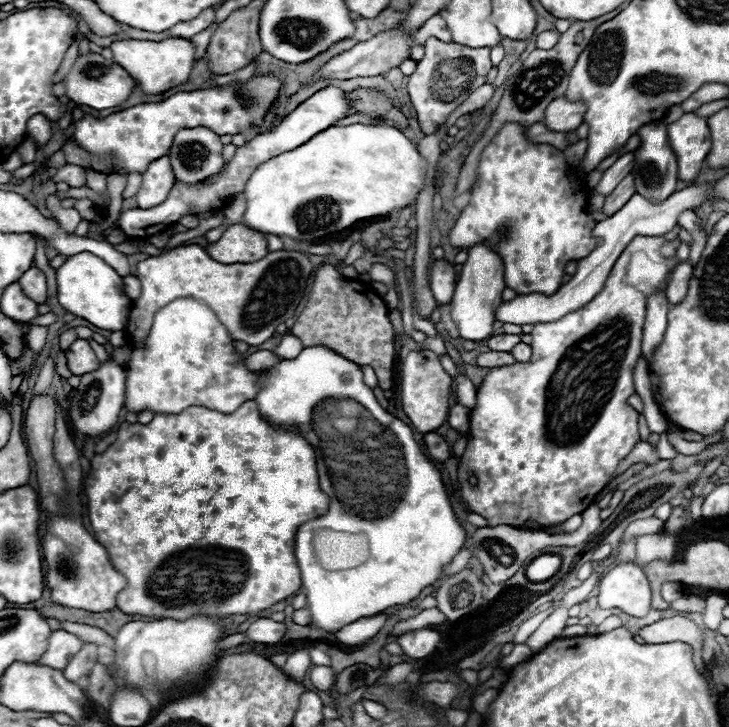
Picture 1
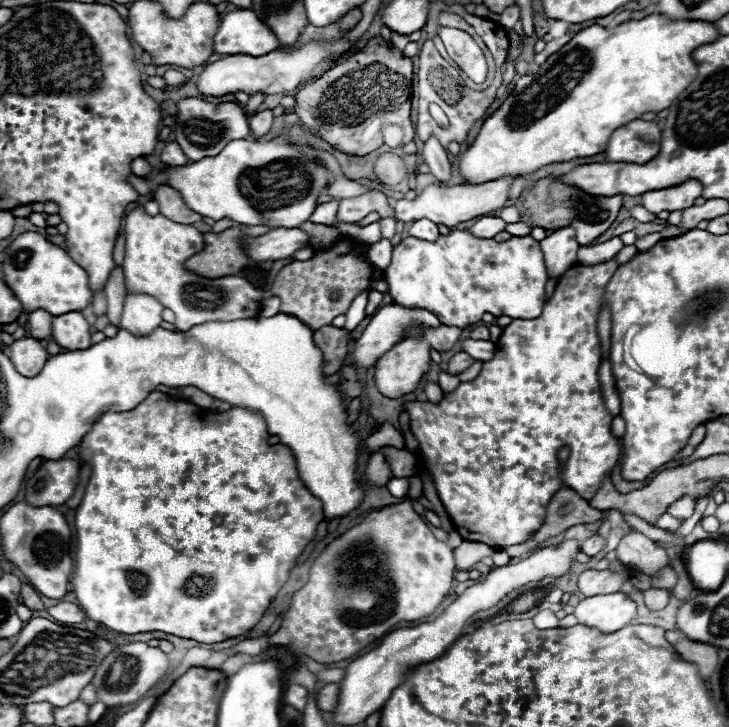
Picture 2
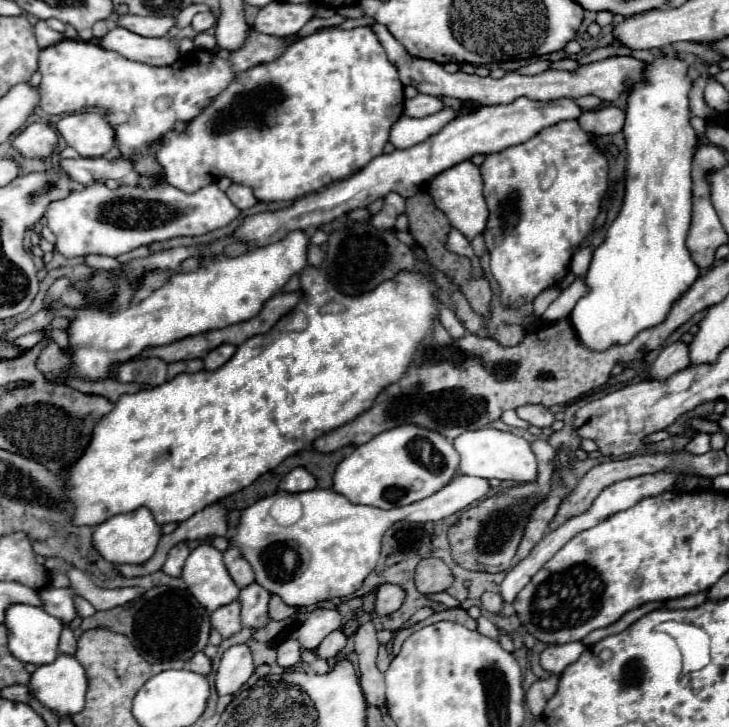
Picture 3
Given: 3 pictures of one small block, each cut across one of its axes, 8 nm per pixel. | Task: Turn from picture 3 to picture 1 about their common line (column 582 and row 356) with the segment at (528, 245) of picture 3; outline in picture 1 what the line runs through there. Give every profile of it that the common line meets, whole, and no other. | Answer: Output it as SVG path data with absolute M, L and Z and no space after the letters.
M192 298L174 300L158 310L144 348L132 346L126 372L126 408L132 412L150 408L156 414L178 414L186 406L204 406L230 414L258 394L258 376L234 352L228 330L206 304Z

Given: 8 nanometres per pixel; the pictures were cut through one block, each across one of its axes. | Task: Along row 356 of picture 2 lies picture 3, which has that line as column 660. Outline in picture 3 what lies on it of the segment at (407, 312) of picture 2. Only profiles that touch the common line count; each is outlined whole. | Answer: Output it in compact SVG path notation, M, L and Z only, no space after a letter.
M674 342L674 344L662 348L662 352L658 354L658 358L654 360L654 364L650 368L650 378L666 380L666 378L670 378L670 374L684 370L686 366L690 366L688 344Z

